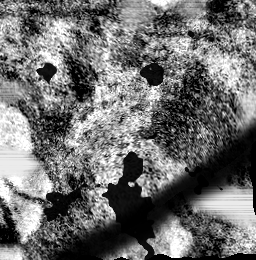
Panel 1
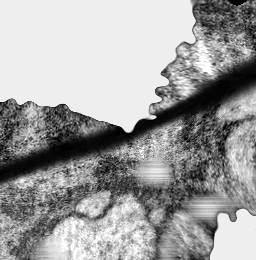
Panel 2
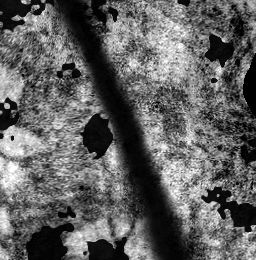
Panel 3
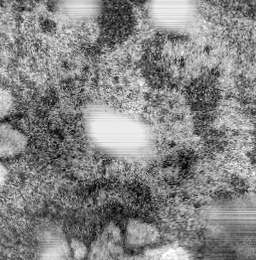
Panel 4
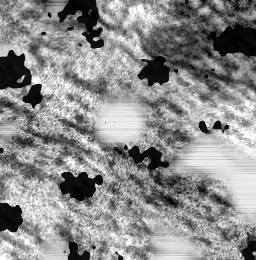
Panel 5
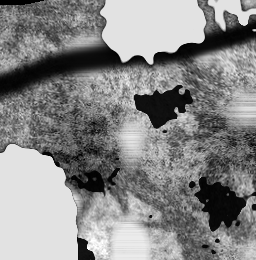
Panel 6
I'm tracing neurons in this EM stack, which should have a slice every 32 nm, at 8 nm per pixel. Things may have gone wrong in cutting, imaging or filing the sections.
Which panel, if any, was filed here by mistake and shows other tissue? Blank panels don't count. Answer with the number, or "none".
5

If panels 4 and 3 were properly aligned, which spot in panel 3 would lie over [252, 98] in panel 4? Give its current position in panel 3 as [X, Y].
[215, 111]

